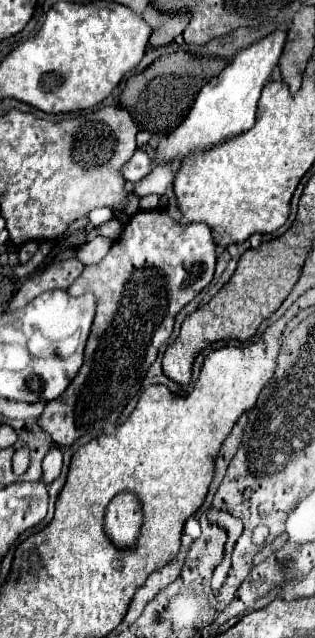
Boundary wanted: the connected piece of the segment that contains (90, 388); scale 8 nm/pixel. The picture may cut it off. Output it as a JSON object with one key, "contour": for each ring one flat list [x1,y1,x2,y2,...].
{"contour":[[138,211,132,215,122,231,122,235,112,243,108,255,96,263,84,267,82,275,70,285,70,295,82,295,92,291,96,295,96,317,92,323,92,333,86,343,84,365,80,367,78,375,72,379,70,387,62,393,60,403,46,403,42,415,38,417,40,429,50,437,52,443,66,447,72,445,86,433,100,433,106,425,116,423,122,415,128,399,132,399,140,383,156,361,160,345,172,333,174,317,178,311,190,303,210,281,214,275,214,261,216,261,216,247,210,235,210,229,204,223,190,223,182,225,176,223,166,211]]}

